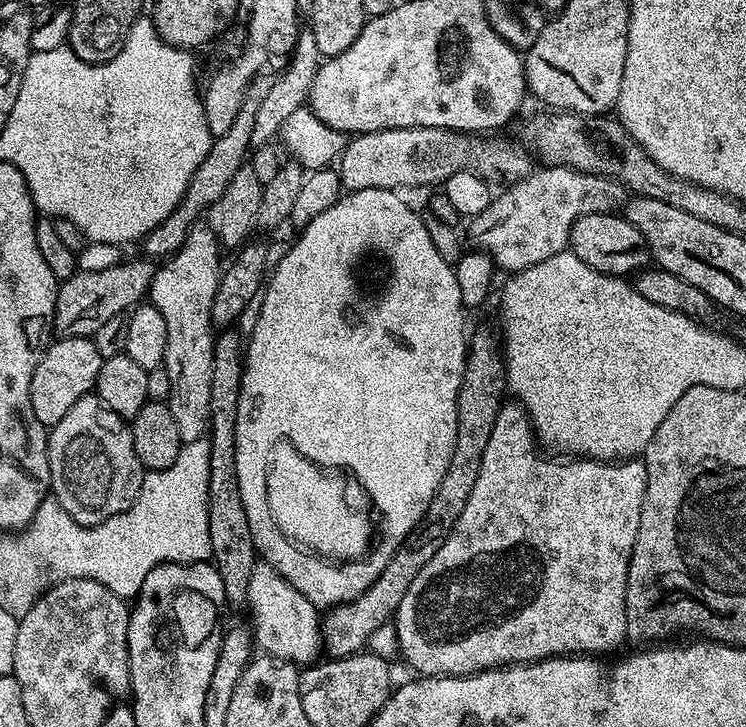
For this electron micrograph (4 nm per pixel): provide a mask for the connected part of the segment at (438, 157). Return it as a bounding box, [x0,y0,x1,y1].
[338,128,533,192]

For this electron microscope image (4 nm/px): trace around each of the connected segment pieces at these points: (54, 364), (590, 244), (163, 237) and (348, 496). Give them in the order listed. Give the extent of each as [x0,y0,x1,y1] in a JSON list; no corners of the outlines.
[[30,336,104,430],[568,212,650,278],[142,74,273,258],[268,440,374,562]]

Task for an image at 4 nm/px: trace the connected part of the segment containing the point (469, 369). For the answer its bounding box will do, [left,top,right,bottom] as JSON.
[322,328,507,657]

